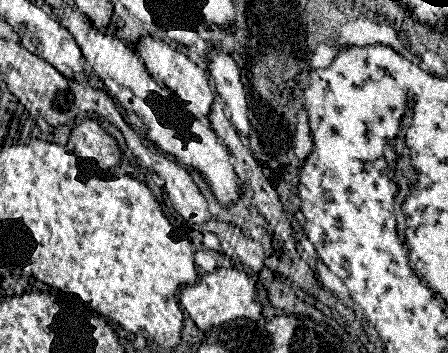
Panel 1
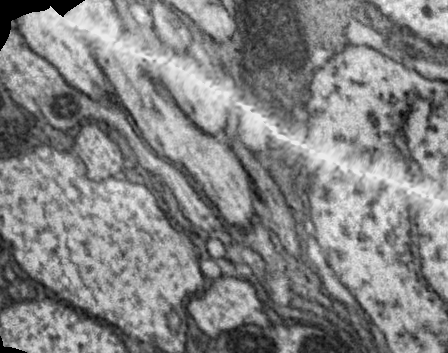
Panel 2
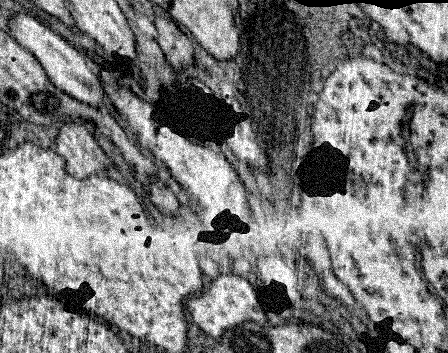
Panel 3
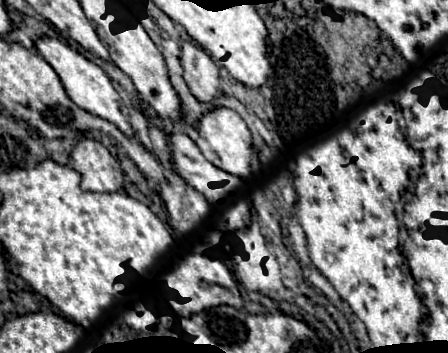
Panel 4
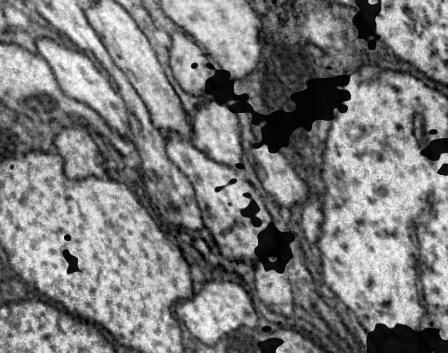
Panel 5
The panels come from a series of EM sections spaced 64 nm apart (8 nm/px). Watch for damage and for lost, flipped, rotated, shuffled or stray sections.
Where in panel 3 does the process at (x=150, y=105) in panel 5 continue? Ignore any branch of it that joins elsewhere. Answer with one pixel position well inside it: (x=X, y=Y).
(x=98, y=13)

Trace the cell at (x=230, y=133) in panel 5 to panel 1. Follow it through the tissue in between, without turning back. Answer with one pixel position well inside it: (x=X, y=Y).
(x=174, y=70)

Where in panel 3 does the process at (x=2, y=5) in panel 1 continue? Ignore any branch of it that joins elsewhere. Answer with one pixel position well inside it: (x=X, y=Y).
(x=67, y=69)

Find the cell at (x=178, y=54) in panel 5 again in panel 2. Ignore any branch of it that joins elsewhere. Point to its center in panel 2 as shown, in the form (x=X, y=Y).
(x=170, y=30)

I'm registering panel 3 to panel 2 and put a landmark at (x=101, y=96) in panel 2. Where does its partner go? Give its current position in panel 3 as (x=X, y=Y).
(x=87, y=92)

